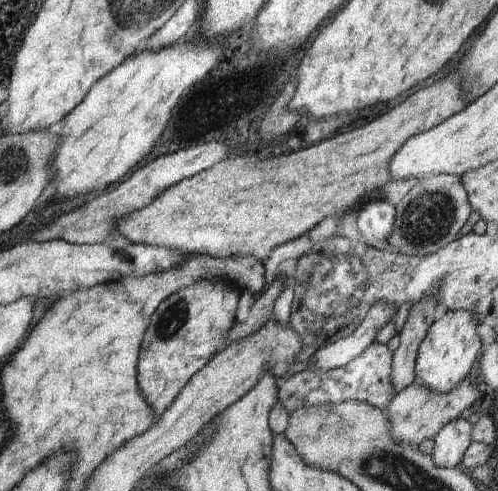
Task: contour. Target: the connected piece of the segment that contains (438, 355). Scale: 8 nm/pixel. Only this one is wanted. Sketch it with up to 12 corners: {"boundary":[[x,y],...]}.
{"boundary":[[446,311],[418,345],[413,371],[447,393],[475,369],[477,314]]}

